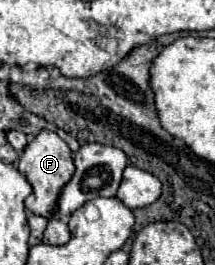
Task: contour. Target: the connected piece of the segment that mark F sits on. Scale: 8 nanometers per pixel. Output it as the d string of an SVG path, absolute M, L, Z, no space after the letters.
M41 129L41 131L25 145L17 169L25 175L25 179L27 179L29 185L33 187L33 193L25 199L25 207L31 209L35 215L51 217L61 187L63 187L63 185L71 179L71 175L73 175L73 157L71 157L71 151L69 151L67 143L65 143L57 133L47 131L47 129Z

